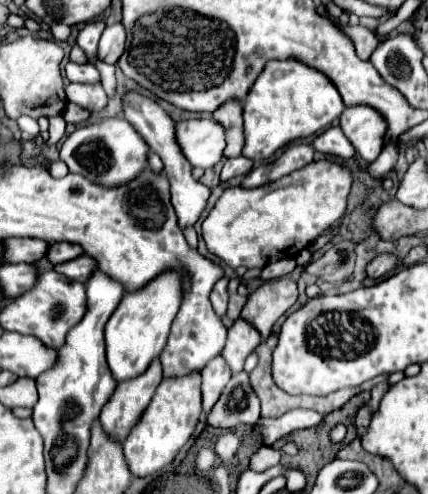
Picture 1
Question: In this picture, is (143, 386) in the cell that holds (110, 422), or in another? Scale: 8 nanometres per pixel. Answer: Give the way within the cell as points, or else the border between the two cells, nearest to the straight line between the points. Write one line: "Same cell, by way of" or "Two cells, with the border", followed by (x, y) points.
Same cell, by way of (114, 407)

